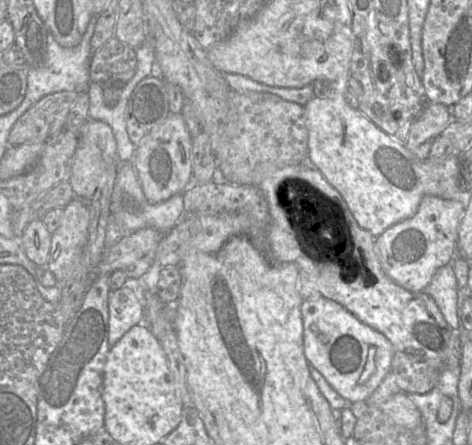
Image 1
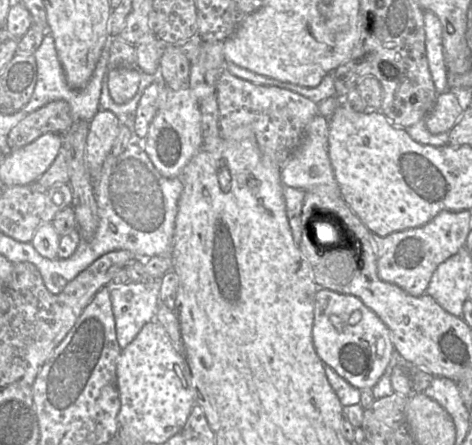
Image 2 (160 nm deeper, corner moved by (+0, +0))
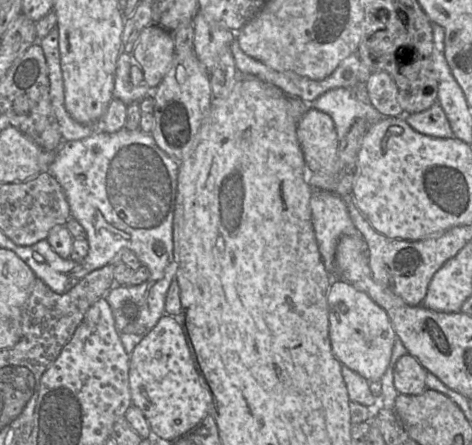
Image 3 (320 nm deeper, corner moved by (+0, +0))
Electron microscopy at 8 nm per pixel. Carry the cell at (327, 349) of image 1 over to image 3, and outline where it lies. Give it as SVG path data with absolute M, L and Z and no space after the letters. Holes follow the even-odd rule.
M333 279L327 297L329 339L332 352L342 365L368 381L379 381L385 373L396 340L386 311L365 292L343 279Z

